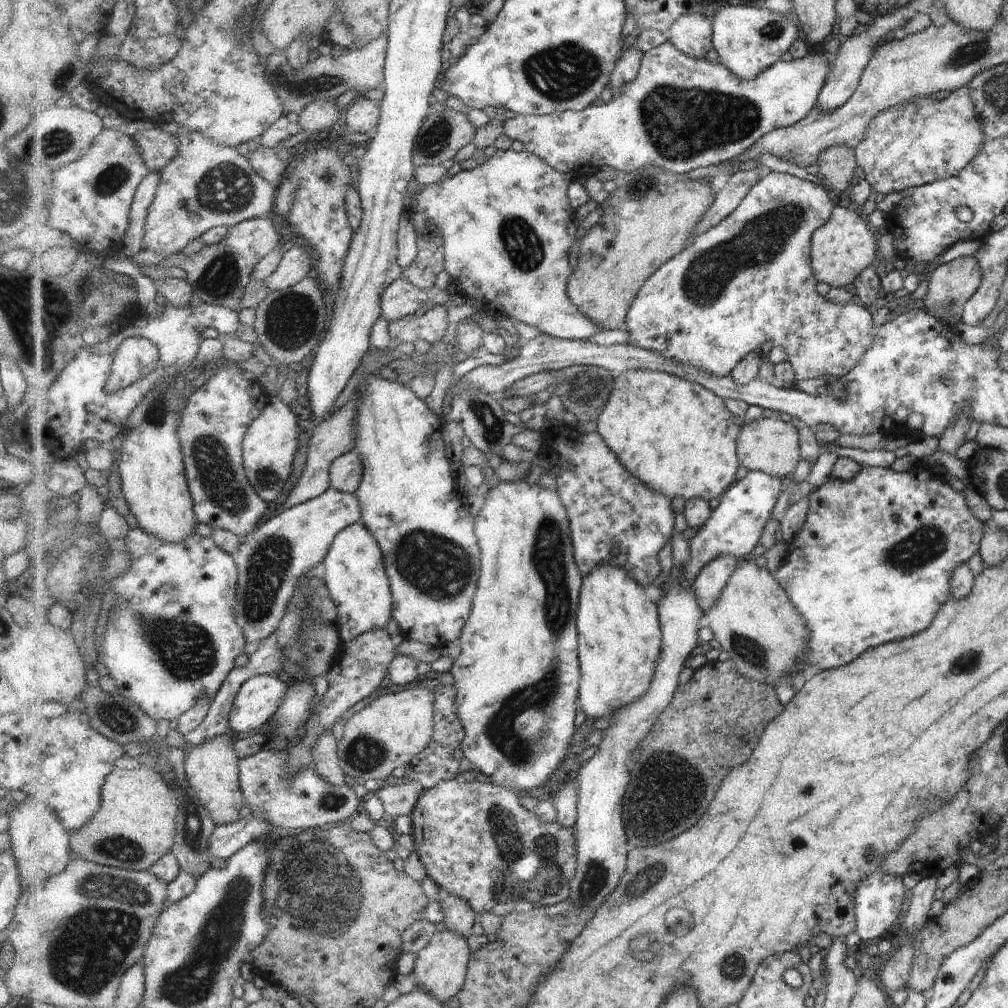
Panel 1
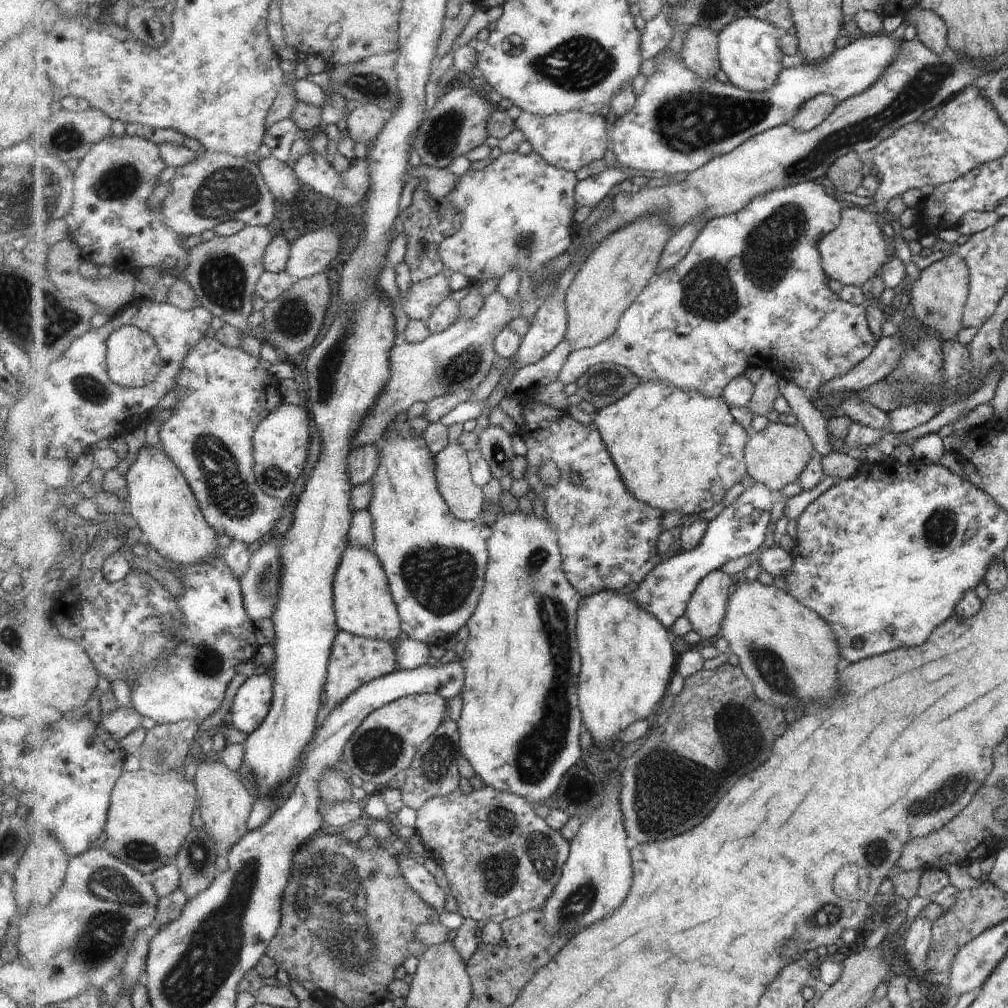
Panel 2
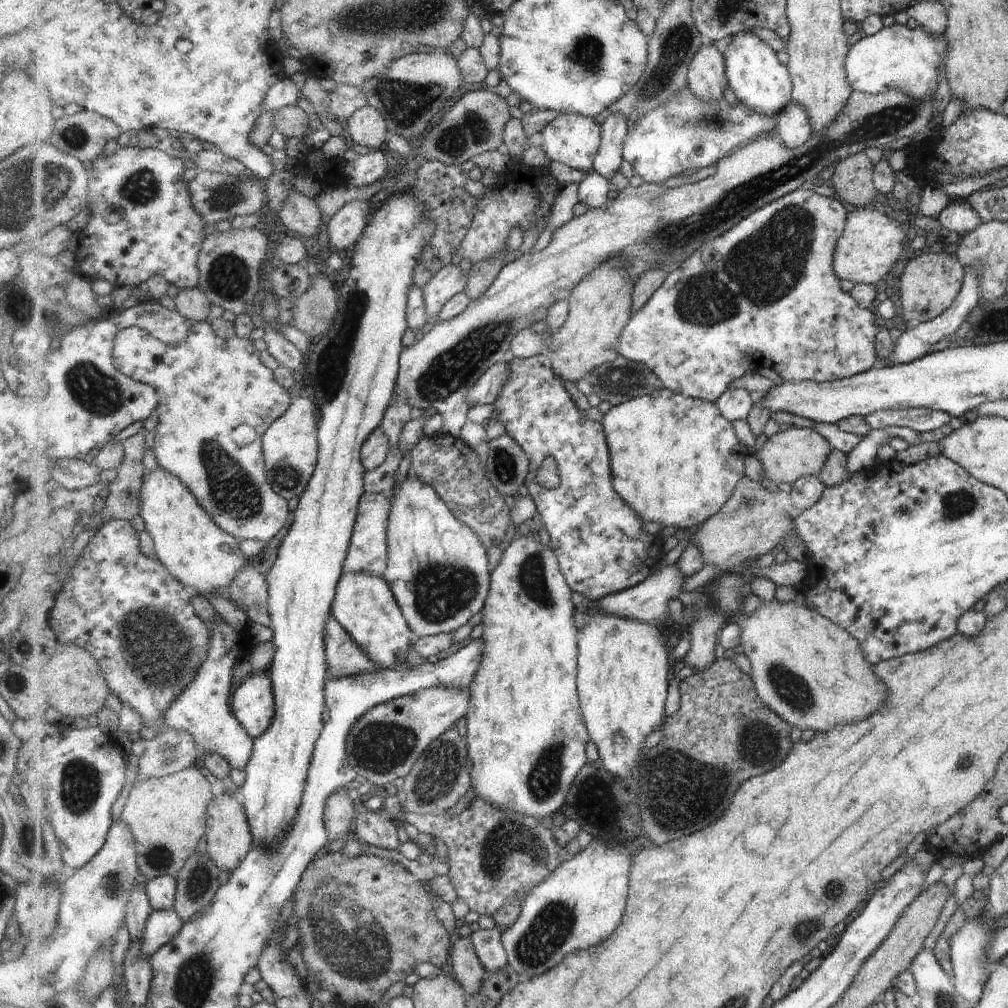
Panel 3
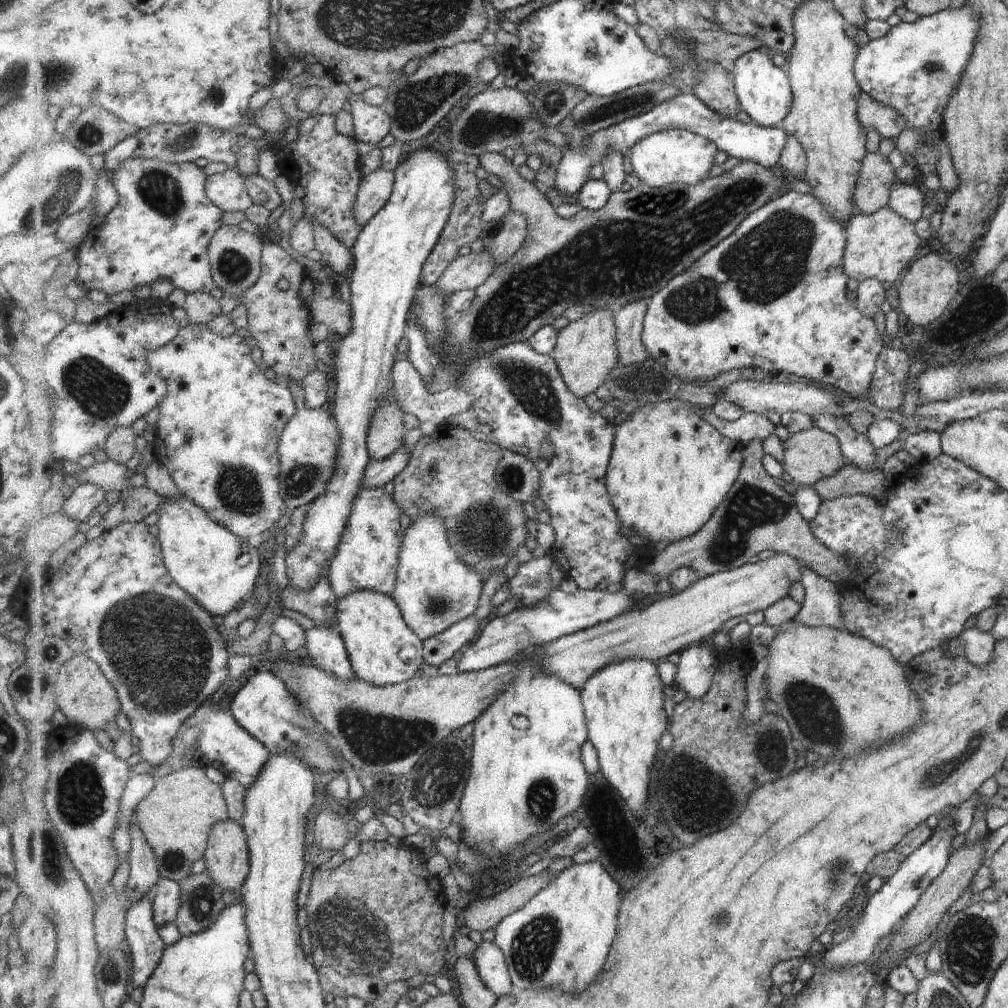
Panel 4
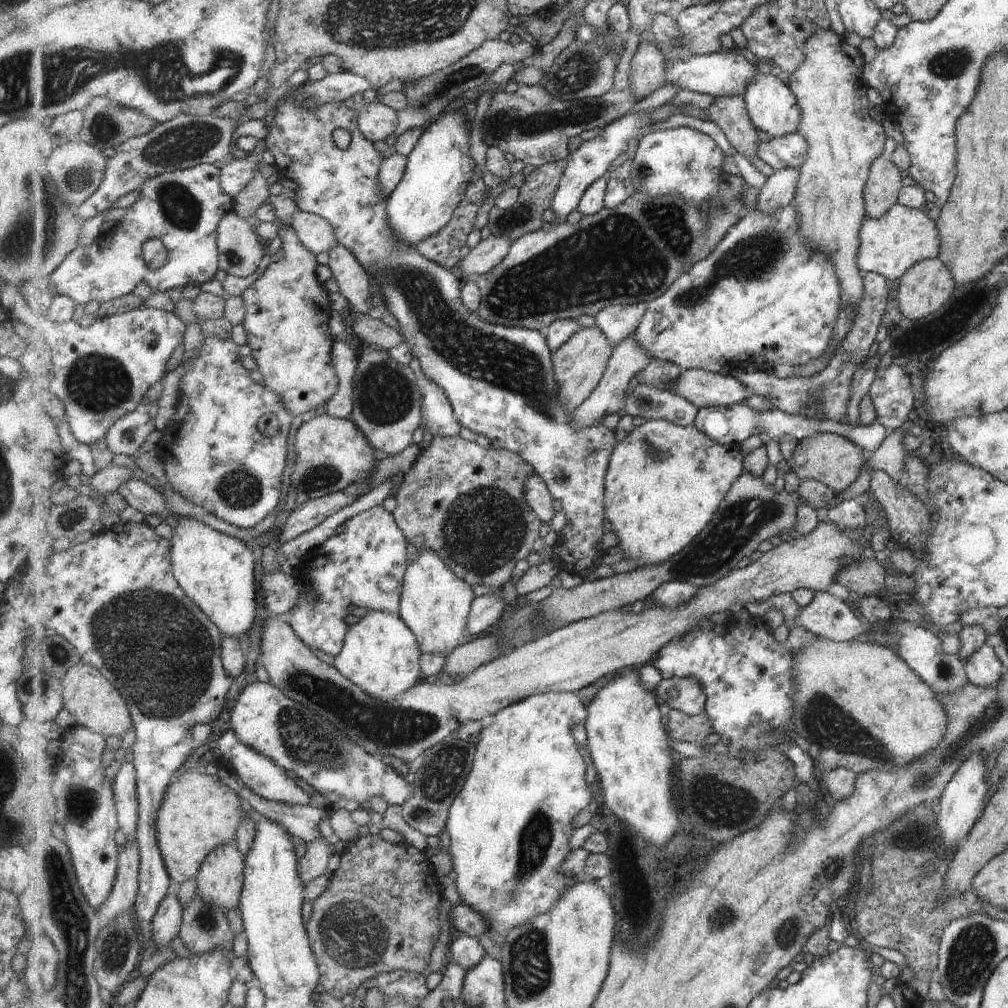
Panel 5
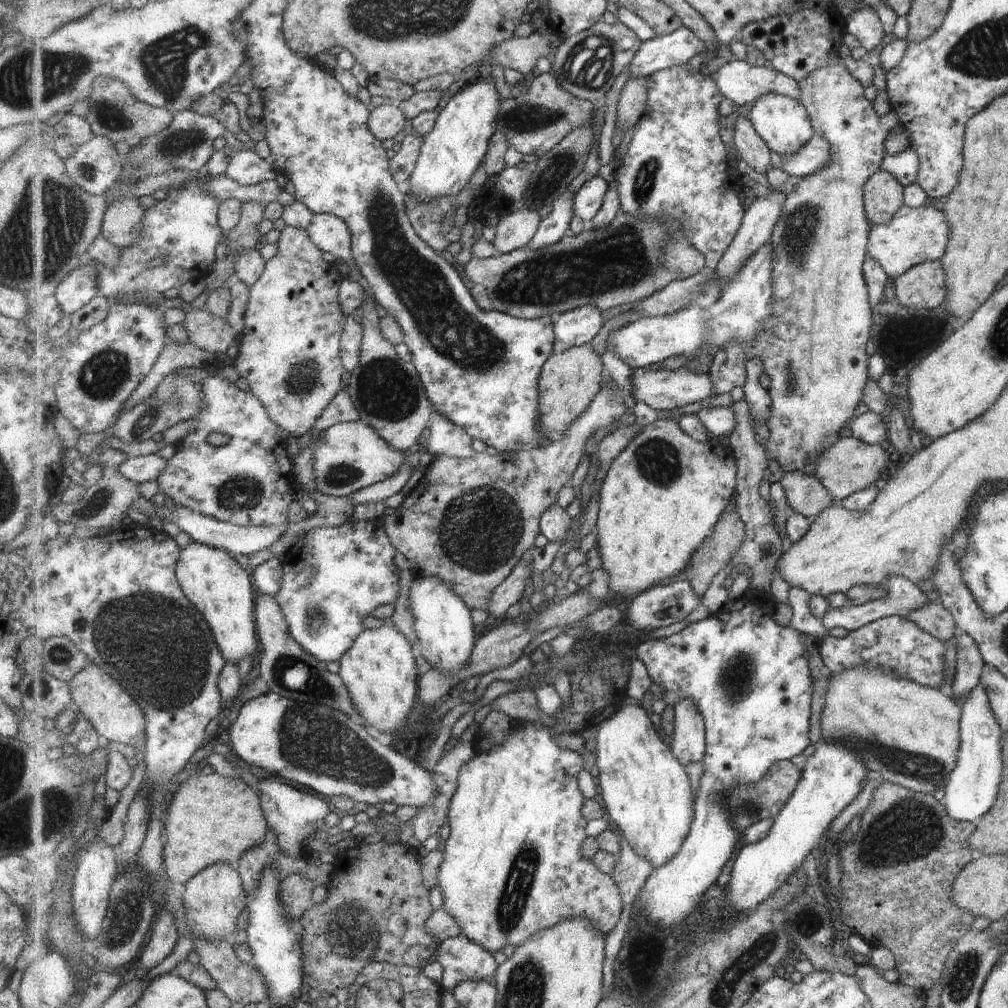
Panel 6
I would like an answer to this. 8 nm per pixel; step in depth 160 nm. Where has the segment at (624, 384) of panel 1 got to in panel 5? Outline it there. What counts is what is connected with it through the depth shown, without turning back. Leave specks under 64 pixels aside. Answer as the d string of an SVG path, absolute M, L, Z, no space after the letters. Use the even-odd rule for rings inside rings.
M648 419L642 426L635 427L616 446L606 475L606 520L612 525L612 531L620 541L620 548L625 554L625 558L635 560L640 564L640 567L645 564L653 566L653 564L663 564L669 558L673 558L679 552L686 550L687 546L690 546L691 542L694 542L695 538L698 538L699 534L702 534L703 530L706 530L707 526L710 525L711 520L713 520L715 514L719 511L719 506L723 503L723 498L727 497L727 492L733 488L735 482L738 482L738 479L742 477L745 470L744 455L742 454L742 446L739 443L731 445L719 443L707 432L699 432L693 425L683 428L683 426L673 424L669 420Z

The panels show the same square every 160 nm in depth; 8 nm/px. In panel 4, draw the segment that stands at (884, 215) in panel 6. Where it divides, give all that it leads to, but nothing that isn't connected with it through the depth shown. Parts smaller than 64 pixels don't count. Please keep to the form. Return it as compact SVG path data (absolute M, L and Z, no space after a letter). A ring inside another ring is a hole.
M867 153L858 170L853 194L853 201L860 212L868 215L887 207L889 189L895 180L894 168L883 155Z

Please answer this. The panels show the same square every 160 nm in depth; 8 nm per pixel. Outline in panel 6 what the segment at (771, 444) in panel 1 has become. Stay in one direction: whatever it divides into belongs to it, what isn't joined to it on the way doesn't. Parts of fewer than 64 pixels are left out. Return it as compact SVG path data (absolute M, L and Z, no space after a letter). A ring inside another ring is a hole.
M839 437L828 448L824 448L818 465L816 477L823 483L823 488L839 500L849 497L851 493L866 489L885 471L887 447L867 445L859 439Z

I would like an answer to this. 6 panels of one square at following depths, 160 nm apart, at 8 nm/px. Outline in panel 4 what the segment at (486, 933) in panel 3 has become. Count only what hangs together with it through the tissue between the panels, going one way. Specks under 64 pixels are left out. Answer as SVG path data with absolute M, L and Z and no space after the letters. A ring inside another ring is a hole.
M483 941L479 944L473 959L483 982L498 1000L514 991L506 956L495 941Z

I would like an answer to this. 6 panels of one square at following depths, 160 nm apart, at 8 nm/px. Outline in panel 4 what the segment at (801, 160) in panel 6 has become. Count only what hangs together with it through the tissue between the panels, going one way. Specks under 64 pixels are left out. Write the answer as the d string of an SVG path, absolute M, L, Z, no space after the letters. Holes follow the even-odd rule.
M679 93L641 116L628 118L619 124L597 131L590 136L588 145L580 149L569 149L565 152L557 169L556 189L569 196L579 194L583 185L590 180L591 170L597 164L602 164L602 160L608 155L609 150L615 149L620 153L627 154L644 138L669 129L683 129L703 135L705 138L711 139L711 142L718 146L718 150L722 150L728 157L753 161L771 169L776 169L790 138L790 134L785 129L762 127L754 120L748 124L743 124L739 120L728 119L711 110L711 107L708 107L695 93Z

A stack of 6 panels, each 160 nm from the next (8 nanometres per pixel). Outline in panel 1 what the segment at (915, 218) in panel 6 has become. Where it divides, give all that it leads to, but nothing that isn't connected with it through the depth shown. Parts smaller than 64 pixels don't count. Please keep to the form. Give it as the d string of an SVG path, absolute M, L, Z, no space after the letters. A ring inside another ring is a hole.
M835 204L826 224L814 232L811 256L818 282L841 288L852 283L863 269L876 260L875 242L856 212L849 212L849 208Z

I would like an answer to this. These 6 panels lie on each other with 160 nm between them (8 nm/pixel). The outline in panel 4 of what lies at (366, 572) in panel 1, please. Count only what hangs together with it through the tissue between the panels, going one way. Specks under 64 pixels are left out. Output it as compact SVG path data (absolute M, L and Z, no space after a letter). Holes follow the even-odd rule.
M355 591L339 598L337 628L346 642L355 674L376 687L388 687L414 679L424 665L424 640L403 618L395 599L379 591Z

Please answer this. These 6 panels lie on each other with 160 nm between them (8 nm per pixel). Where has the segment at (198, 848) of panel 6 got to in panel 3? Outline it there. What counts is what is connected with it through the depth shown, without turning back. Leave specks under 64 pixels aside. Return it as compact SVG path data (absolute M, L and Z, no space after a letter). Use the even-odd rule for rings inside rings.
M193 764L171 776L152 778L138 785L135 782L132 786L122 808L121 819L134 834L139 868L149 881L165 875L177 877L186 862L195 854L199 840L206 836L207 809L218 788L205 778L204 770L193 767Z

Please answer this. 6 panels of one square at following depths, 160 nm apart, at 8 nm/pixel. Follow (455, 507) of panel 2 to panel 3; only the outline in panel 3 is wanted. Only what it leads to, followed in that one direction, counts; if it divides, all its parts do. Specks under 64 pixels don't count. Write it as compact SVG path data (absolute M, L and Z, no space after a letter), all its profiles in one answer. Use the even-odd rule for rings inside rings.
M888 90L880 95L853 91L835 120L820 135L812 135L799 148L789 148L780 136L766 136L750 142L732 155L723 157L717 164L715 174L696 183L664 187L661 183L643 182L638 187L627 186L621 189L604 207L590 208L584 215L573 217L568 223L557 227L549 244L541 251L527 252L507 263L489 290L478 299L472 300L463 314L441 323L432 323L417 344L404 348L400 356L396 394L405 393L413 408L435 409L443 417L443 430L454 437L461 437L463 427L469 421L467 397L478 384L478 380L491 367L496 368L497 364L507 362L512 340L518 332L533 326L535 322L545 321L549 309L556 302L568 301L575 287L603 263L624 257L630 263L628 276L635 285L649 271L659 270L670 275L681 268L699 247L725 234L752 212L795 192L807 180L816 184L817 174L823 172L832 162L861 153L867 146L883 148L885 145L906 141L917 144L935 137L936 129L929 126L931 100L932 98L924 103L915 102L909 95L896 90Z

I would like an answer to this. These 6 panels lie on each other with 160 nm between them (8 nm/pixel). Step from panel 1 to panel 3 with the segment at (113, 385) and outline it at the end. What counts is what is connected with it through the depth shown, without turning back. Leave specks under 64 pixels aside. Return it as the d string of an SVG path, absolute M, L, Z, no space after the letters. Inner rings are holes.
M206 321L197 322L192 326L192 329L183 341L179 344L170 345L164 343L162 340L155 338L146 330L139 327L129 327L121 331L116 338L116 345L114 348L114 362L119 370L122 370L128 377L136 381L150 384L158 391L159 398L161 399L158 404L158 424L155 427L154 434L154 454L158 466L174 474L183 484L198 498L202 507L211 515L216 523L229 534L234 535L238 540L263 540L267 542L273 536L277 536L281 532L283 526L288 526L292 520L289 511L289 502L282 495L277 494L268 481L268 472L266 465L266 455L263 450L262 438L263 435L270 429L270 426L281 418L292 405L293 402L290 392L281 386L275 380L275 374L263 362L261 362L260 351L253 346L253 340L250 338L243 338L235 335L233 338L224 339L220 337L212 327L212 324Z

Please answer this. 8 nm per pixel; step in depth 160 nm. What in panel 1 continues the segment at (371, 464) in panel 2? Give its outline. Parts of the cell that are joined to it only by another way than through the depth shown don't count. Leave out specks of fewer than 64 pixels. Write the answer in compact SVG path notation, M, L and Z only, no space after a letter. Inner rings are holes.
M357 451L338 457L330 468L330 483L344 493L356 493L363 477L364 466Z

